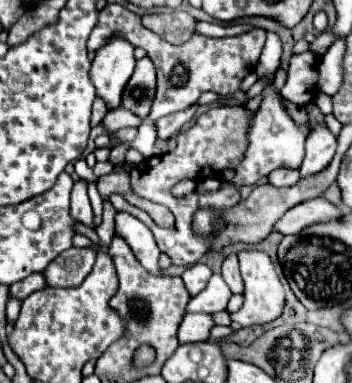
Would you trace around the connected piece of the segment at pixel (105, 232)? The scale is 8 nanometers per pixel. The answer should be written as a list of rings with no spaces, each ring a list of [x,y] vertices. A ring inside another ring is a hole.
[[[103,199],[102,223],[95,229],[95,231],[102,241],[101,245],[105,251],[108,249],[110,241],[113,238],[115,213],[116,210],[109,199]]]

